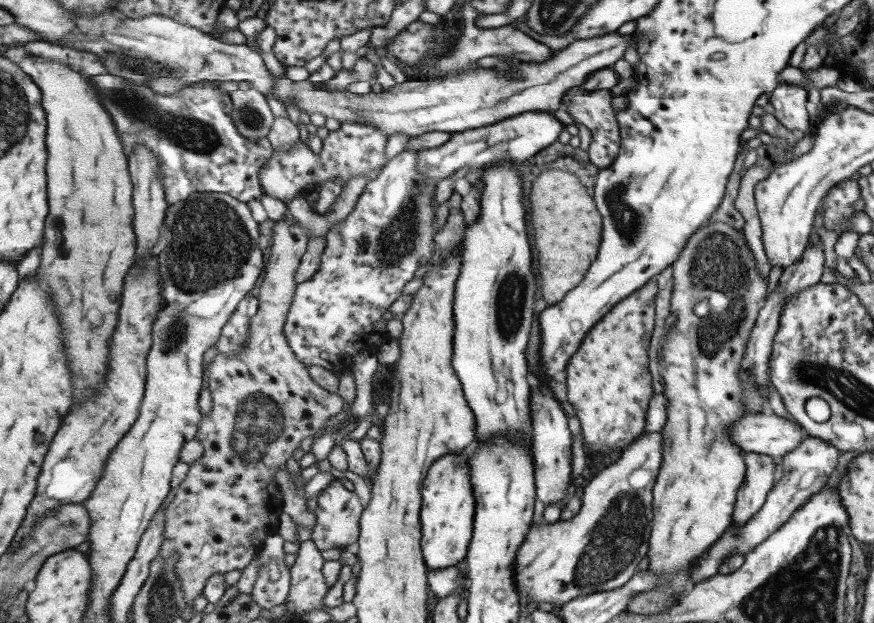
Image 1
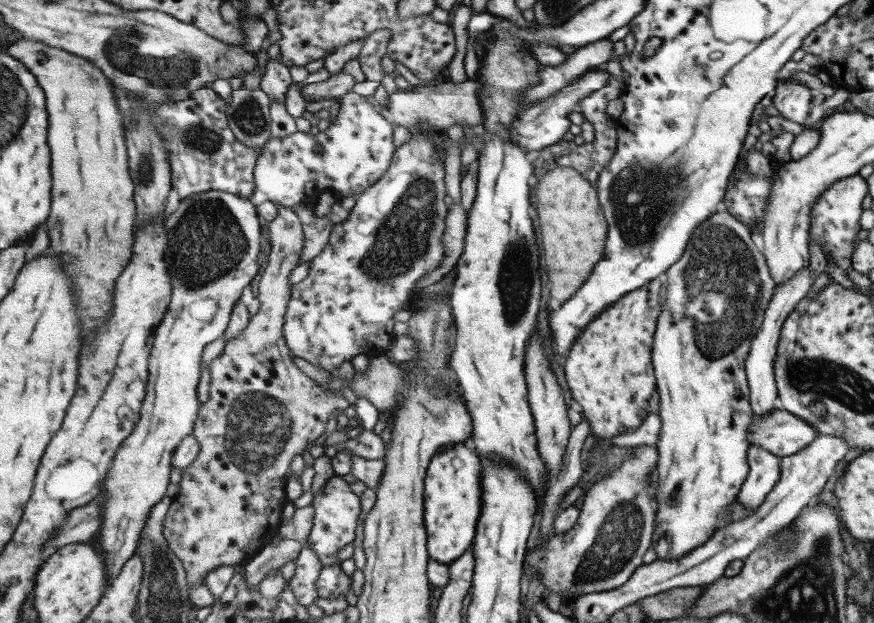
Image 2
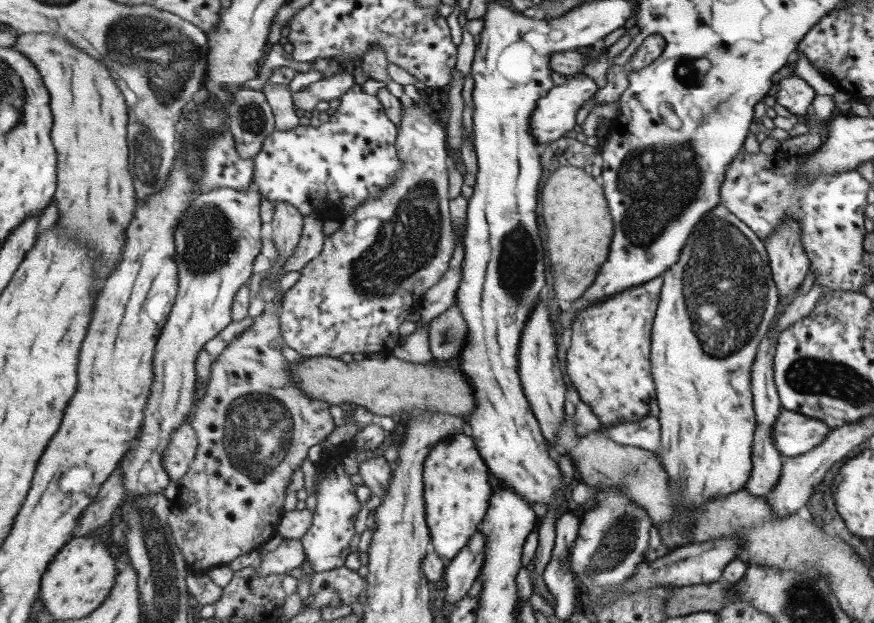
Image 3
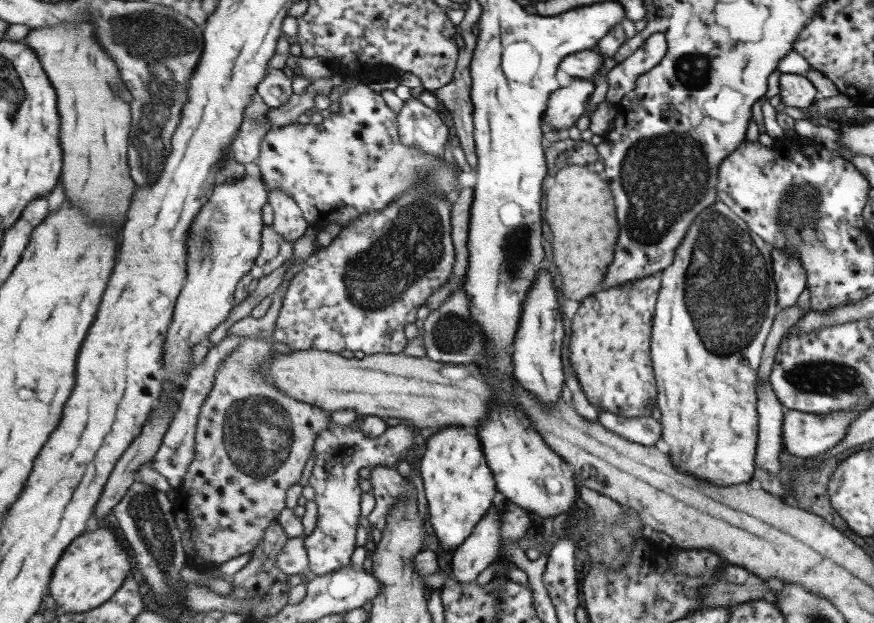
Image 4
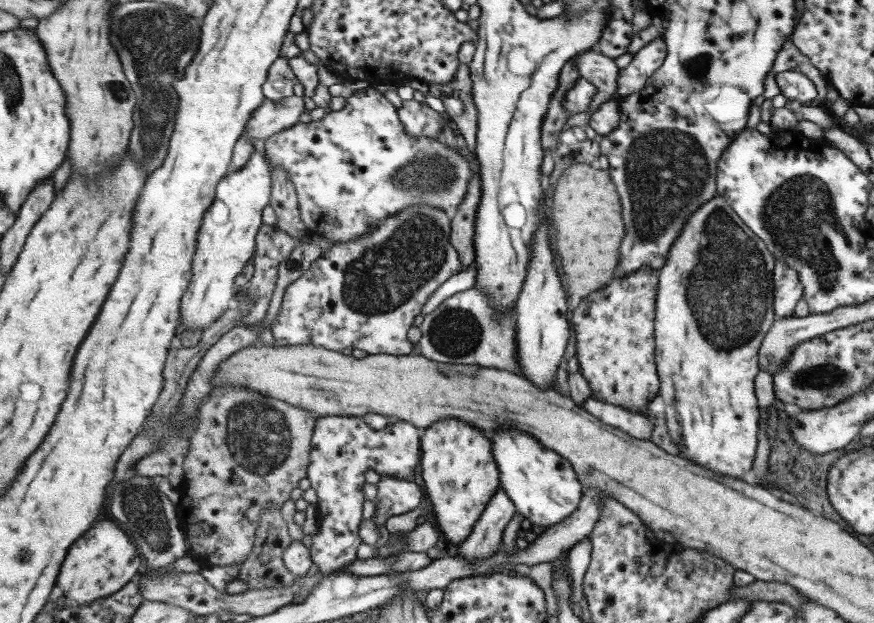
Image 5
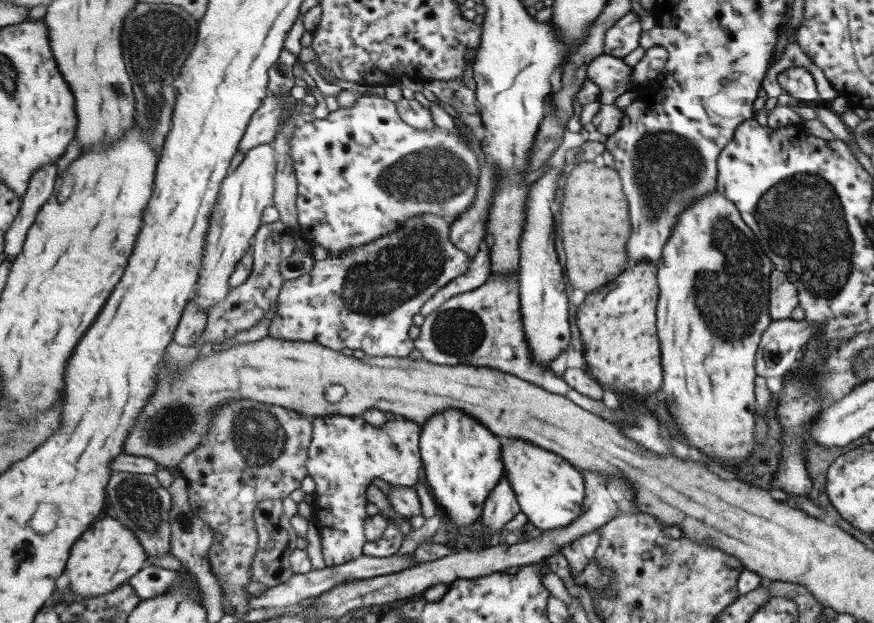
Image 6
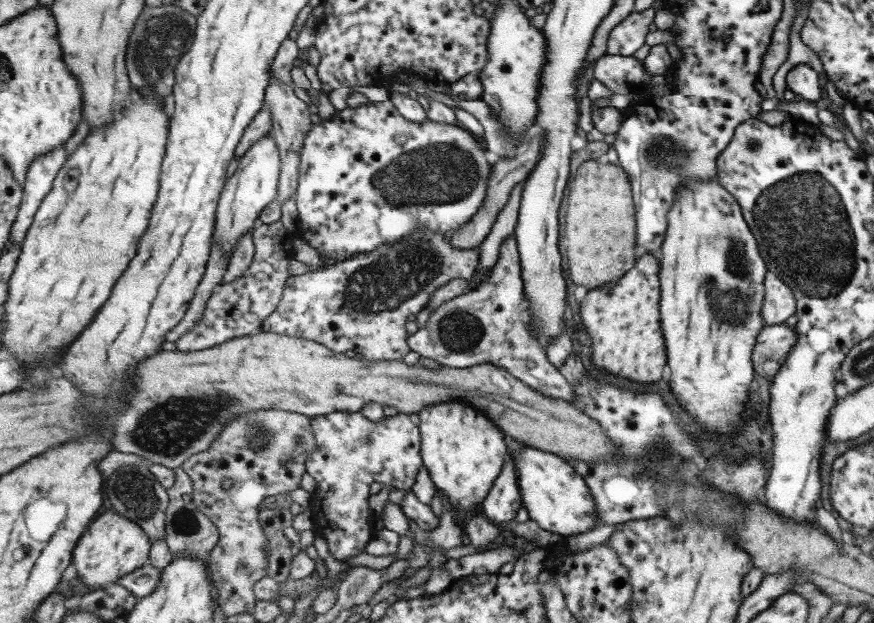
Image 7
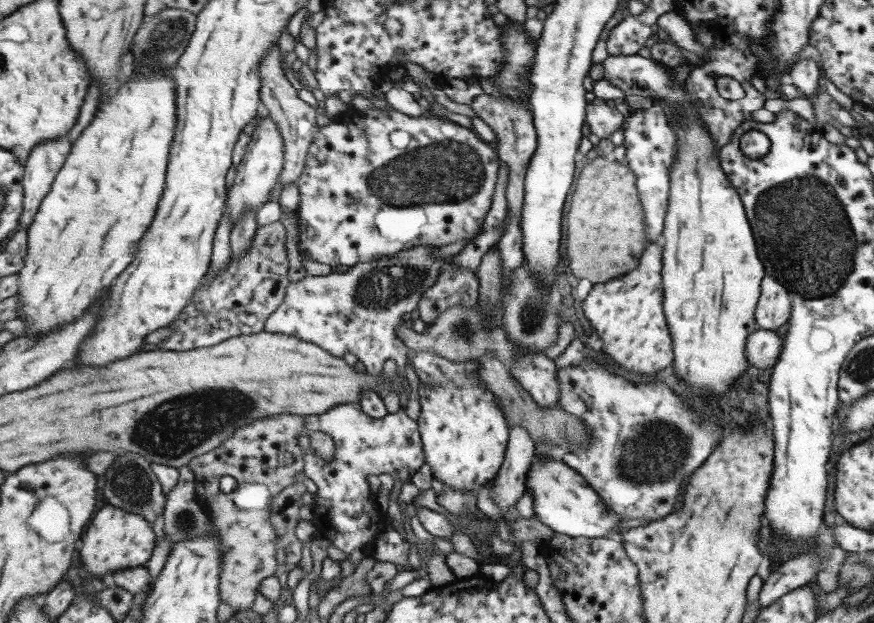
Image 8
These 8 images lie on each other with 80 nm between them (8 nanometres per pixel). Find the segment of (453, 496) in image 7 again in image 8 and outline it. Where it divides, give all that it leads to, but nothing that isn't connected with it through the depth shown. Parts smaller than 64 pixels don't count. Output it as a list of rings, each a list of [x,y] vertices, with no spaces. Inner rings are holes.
[[[412,349],[408,359],[421,381],[418,393],[422,410],[417,422],[432,475],[455,490],[483,488],[505,463],[511,425],[495,394],[478,376],[480,359],[451,362],[434,352]]]

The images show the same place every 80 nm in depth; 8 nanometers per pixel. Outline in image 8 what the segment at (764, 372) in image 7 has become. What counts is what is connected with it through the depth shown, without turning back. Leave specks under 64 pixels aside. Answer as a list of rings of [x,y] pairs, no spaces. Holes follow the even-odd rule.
[[[757,329],[745,341],[745,358],[758,369],[772,368],[780,355],[784,338],[775,329]]]

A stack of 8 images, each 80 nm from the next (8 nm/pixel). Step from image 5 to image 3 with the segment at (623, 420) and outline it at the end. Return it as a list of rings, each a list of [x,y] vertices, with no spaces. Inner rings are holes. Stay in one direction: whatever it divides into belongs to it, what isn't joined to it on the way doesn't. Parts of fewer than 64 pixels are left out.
[[[650,415],[631,423],[613,423],[603,432],[617,444],[633,445],[653,452],[660,446],[660,425],[657,418]]]

